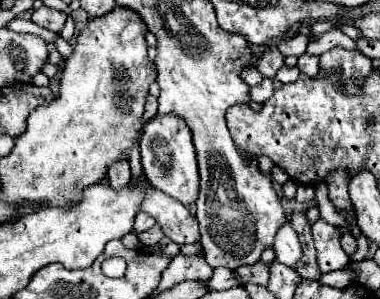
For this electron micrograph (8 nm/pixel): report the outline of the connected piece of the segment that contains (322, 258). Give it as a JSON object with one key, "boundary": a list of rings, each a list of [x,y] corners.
{"boundary":[[[318,219],[312,225],[312,235],[314,235],[314,245],[316,245],[316,253],[318,253],[316,259],[318,259],[320,271],[330,273],[330,271],[344,269],[350,259],[340,247],[338,227],[328,225],[324,219]]]}

